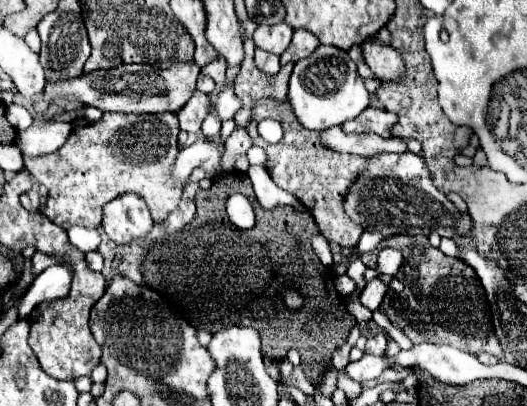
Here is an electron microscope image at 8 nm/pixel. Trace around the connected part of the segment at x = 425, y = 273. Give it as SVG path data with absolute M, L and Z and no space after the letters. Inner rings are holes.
M395 235L379 243L373 251L361 255L369 269L377 269L377 253L383 247L393 247L403 253L403 265L397 279L405 285L405 289L401 293L389 289L379 307L379 311L389 317L393 327L401 329L413 343L451 345L473 355L487 351L497 359L503 359L503 349L495 335L491 311L487 307L489 301L469 265L457 257L443 255L425 235Z

